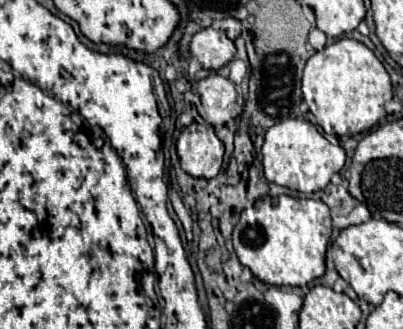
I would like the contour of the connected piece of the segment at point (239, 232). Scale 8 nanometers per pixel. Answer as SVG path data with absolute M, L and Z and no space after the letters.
M288 195L262 197L246 209L234 227L234 251L244 267L268 285L306 287L324 275L326 245L332 233L330 209L320 199L294 199Z

